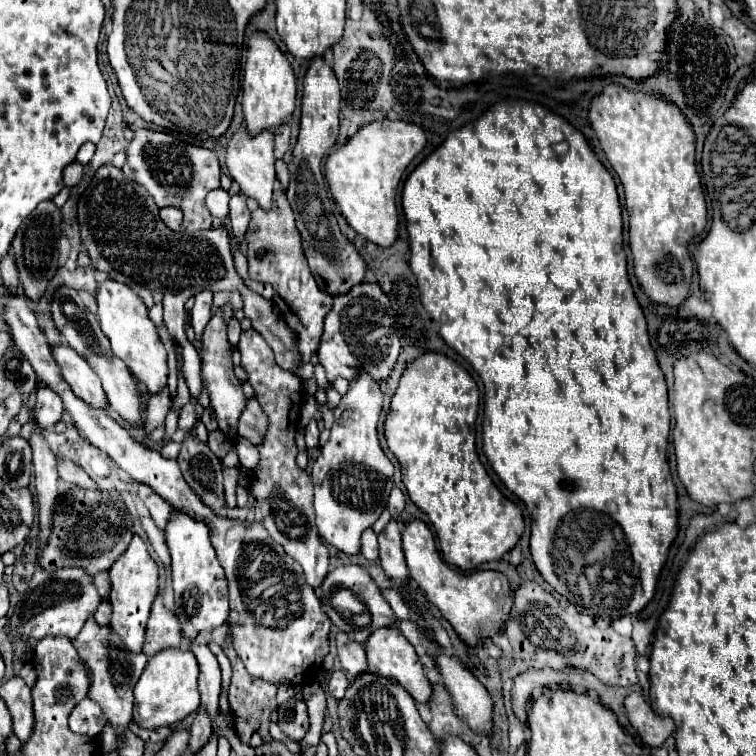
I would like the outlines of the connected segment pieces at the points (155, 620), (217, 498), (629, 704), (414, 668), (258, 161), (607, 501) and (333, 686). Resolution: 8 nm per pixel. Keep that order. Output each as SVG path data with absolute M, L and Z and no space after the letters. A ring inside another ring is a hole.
M157 596L157 602L153 602L153 610L147 622L143 654L151 658L165 648L179 648L179 646L181 646L181 624L177 616L163 606L161 596Z
M187 434L177 456L181 472L195 494L213 510L219 512L225 506L223 498L223 472L221 460L211 452L209 444L199 440L197 434Z
M637 692L625 698L625 708L627 708L629 722L639 732L643 742L649 746L661 746L675 728L673 718L655 714L655 710Z
M379 628L375 630L367 642L365 642L365 652L367 652L367 662L369 662L369 672L385 678L397 680L417 702L427 702L431 694L431 682L423 674L423 664L409 644L409 640L397 630L397 628Z
M243 122L235 134L229 138L229 144L225 148L225 164L229 170L229 176L241 186L241 192L249 198L255 198L261 208L271 206L273 196L273 184L275 184L275 156L273 156L273 132L261 130L257 136L251 136L247 130L247 124Z
M507 98L493 104L477 120L449 132L443 144L409 174L401 204L409 232L409 268L417 278L423 308L439 324L445 344L461 354L483 380L483 452L503 484L527 504L531 516L531 556L537 570L567 602L577 604L583 614L615 620L643 610L655 594L659 570L677 536L677 492L665 456L671 426L667 382L657 364L643 310L627 276L621 236L623 222L613 176L599 162L585 136L563 116L535 102ZM561 140L569 142L569 152L559 158L551 150L551 144Z
M335 670L335 672L331 674L331 678L329 678L329 684L327 684L329 694L331 694L333 698L337 698L337 700L343 698L347 686L349 686L349 678L347 678L347 674L345 674L343 670Z

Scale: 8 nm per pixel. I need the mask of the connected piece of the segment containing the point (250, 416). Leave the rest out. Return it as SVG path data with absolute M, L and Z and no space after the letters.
M247 400L245 410L241 412L241 418L237 422L237 434L247 438L253 444L259 444L261 436L265 434L265 418L263 418L263 410L259 406L257 400Z

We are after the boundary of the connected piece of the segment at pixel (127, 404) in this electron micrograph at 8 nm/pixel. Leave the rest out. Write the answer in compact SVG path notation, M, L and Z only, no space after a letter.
M55 290L53 292L53 298L49 300L51 302L51 318L55 322L55 326L59 328L61 336L65 338L65 342L69 346L73 346L85 360L87 364L93 368L93 372L101 378L101 384L103 384L103 390L107 394L107 400L109 404L131 424L131 426L143 426L145 424L145 418L141 414L141 408L139 408L139 398L137 398L137 390L135 390L135 378L133 374L129 372L129 368L125 366L125 362L121 362L111 346L109 346L109 338L101 332L99 328L99 322L93 314L87 314L87 310L65 310L63 308L63 302L65 300L73 300L73 304L77 304L79 308L83 308L83 302L77 298L77 292L75 290Z

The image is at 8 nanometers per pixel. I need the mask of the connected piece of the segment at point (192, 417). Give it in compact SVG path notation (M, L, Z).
M189 402L189 404L185 404L185 406L179 410L179 428L183 428L183 430L189 432L189 430L193 430L195 422L197 422L197 414L195 414L193 404Z

